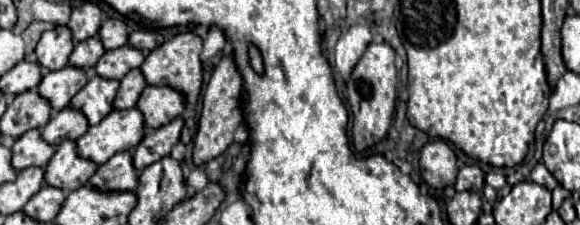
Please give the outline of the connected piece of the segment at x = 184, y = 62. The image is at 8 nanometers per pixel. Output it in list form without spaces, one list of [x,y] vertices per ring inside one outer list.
[[[191,31],[187,33],[179,33],[175,35],[173,39],[165,41],[161,47],[153,49],[143,65],[139,67],[143,77],[145,77],[145,83],[147,85],[167,85],[167,87],[175,87],[179,93],[183,93],[185,97],[185,107],[187,109],[193,109],[195,103],[197,103],[197,97],[199,97],[199,91],[201,91],[201,59],[199,59],[199,53],[201,53],[201,47],[203,47],[203,39],[193,35]]]

